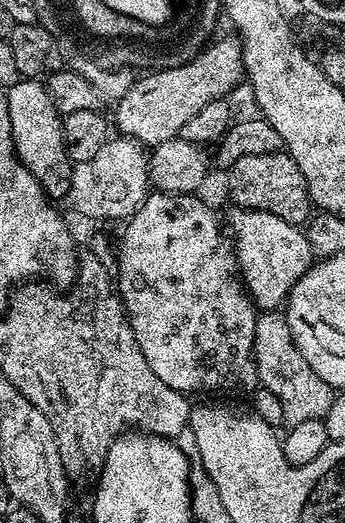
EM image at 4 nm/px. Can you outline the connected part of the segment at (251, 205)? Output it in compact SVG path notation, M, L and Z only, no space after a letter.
M288 151L251 154L247 158L239 158L239 162L228 168L227 176L229 196L236 207L275 214L275 218L283 218L298 226L304 225L310 219L311 201L307 182L303 178L303 170L299 170L295 158L291 158Z

